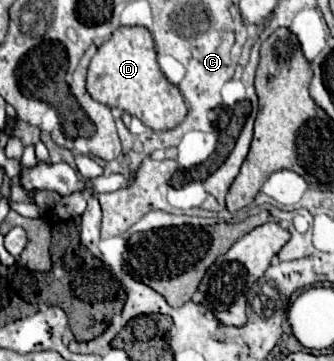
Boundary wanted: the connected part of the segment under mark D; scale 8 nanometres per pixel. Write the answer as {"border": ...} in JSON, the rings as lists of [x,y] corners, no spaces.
{"border":[[[119,17],[111,19],[115,30],[111,32],[110,38],[103,42],[97,50],[97,54],[91,58],[89,64],[89,74],[87,74],[87,92],[91,94],[93,100],[109,106],[109,108],[119,108],[131,116],[137,116],[145,126],[149,126],[155,132],[163,132],[163,130],[171,130],[177,124],[181,124],[187,116],[187,106],[183,102],[183,96],[179,92],[177,86],[169,84],[167,78],[161,72],[159,66],[159,52],[157,52],[155,42],[149,34],[147,28],[143,26],[121,26]]]}

